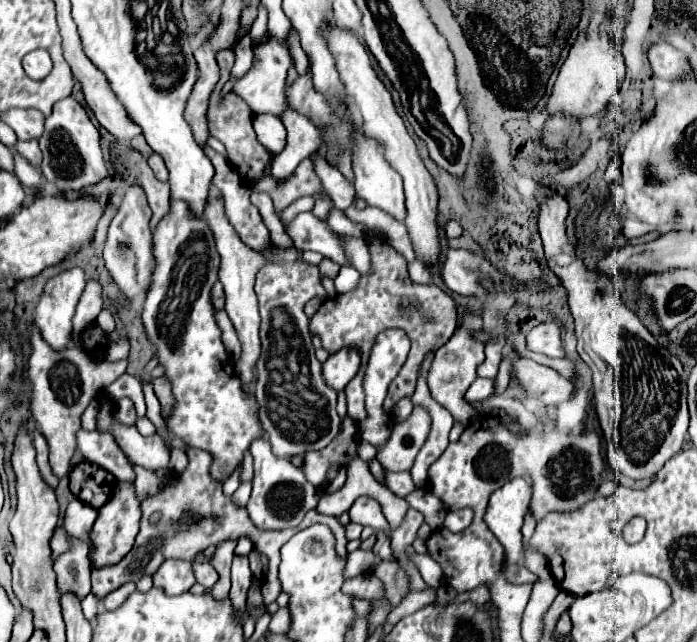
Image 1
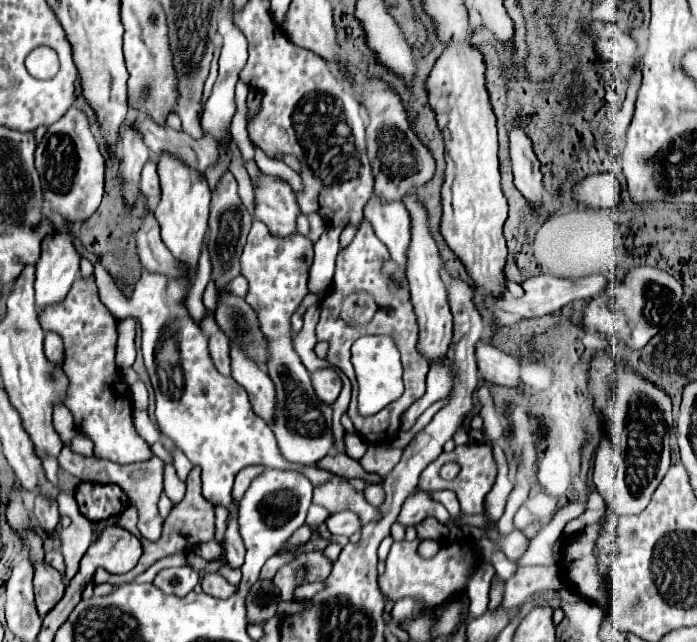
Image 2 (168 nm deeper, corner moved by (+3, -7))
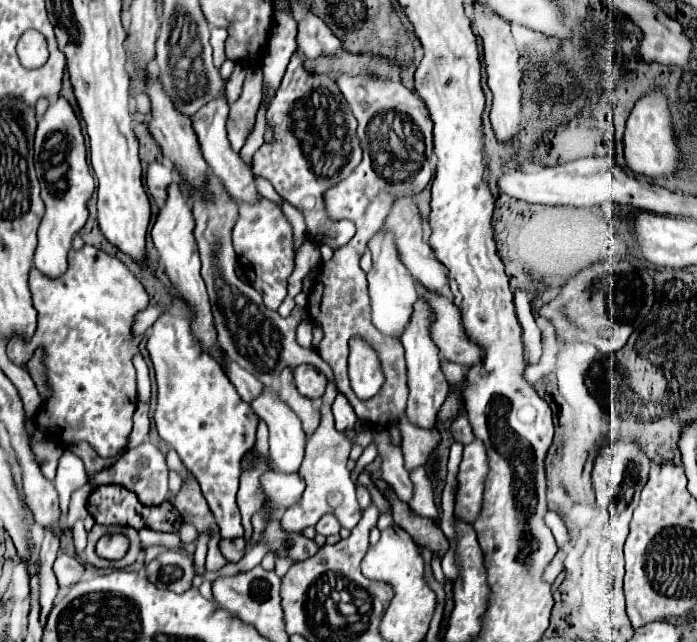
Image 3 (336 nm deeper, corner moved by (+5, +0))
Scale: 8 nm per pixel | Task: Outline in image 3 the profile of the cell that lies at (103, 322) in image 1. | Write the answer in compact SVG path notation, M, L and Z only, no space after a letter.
M165 313L147 331L147 349L157 377L157 409L155 423L161 439L173 447L183 465L195 475L201 485L203 497L221 527L223 539L243 537L241 515L235 503L239 489L241 459L255 445L257 415L241 401L239 393L219 369L211 355L203 353L201 345L191 335L187 319Z

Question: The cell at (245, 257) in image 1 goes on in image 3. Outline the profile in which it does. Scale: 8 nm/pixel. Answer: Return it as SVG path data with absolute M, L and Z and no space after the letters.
M265 389L263 395L251 403L251 409L269 427L271 461L283 473L297 473L307 441L299 417L271 389Z

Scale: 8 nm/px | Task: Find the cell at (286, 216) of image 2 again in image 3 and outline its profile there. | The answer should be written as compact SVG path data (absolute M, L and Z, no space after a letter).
M221 97L221 99L215 99L211 103L207 103L205 107L201 107L193 117L193 129L197 133L197 139L201 143L201 153L205 157L205 161L209 163L211 171L221 179L225 191L237 199L237 201L247 201L247 203L255 203L259 199L259 193L255 189L255 175L251 171L251 167L245 167L241 157L231 149L231 143L227 139L227 115L229 115L229 105L227 101Z

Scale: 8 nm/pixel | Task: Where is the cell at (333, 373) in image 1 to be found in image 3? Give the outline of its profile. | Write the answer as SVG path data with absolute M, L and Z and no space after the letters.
M303 363L303 365L297 365L297 367L293 369L293 381L295 381L297 391L299 391L303 397L319 399L319 397L323 397L327 377L325 377L317 367Z

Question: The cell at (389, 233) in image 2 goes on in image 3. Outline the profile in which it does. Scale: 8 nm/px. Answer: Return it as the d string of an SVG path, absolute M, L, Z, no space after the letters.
M379 231L369 243L369 251L373 253L373 269L367 273L369 281L369 299L371 299L371 323L383 333L399 339L411 319L413 303L417 301L415 291L415 279L405 269L405 265L399 261L399 253L393 243L393 235Z

